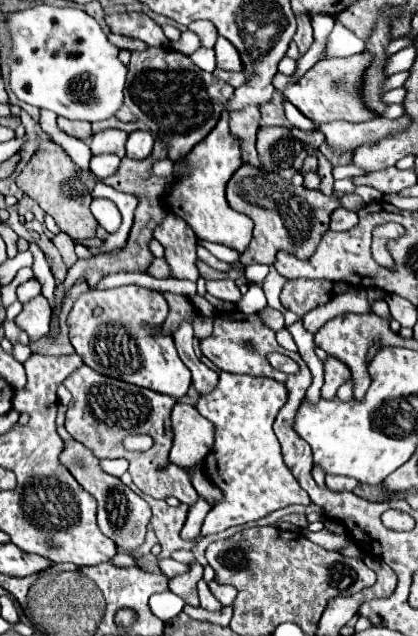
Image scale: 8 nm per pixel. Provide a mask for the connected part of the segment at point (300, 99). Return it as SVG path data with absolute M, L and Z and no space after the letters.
M361 52L351 58L327 58L317 62L297 84L287 84L283 94L291 104L315 124L347 120L347 122L363 122L369 118L377 118L379 114L371 110L363 100L363 80L369 64L373 62L371 52Z

